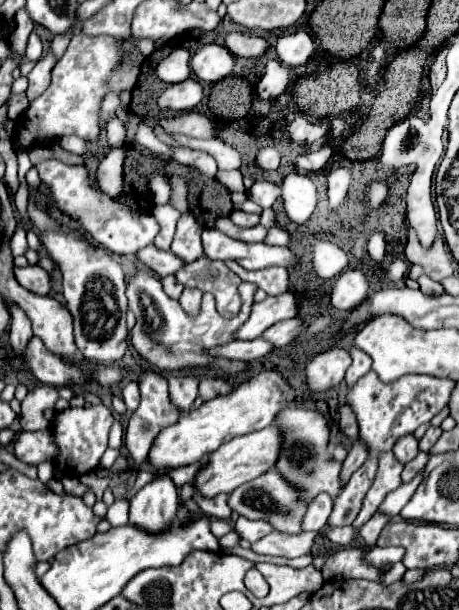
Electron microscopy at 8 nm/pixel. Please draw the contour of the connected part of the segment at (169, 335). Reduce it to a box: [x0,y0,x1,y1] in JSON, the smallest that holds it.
[127,270,257,376]

